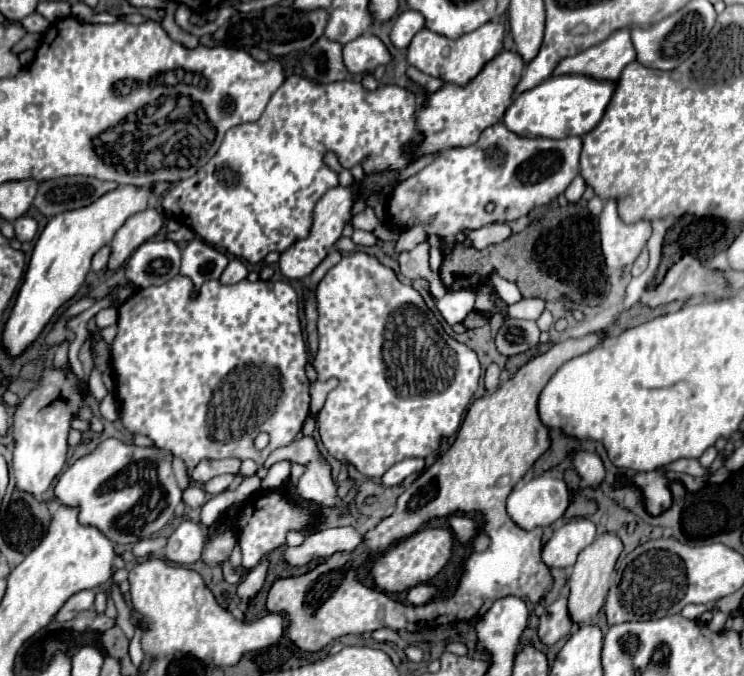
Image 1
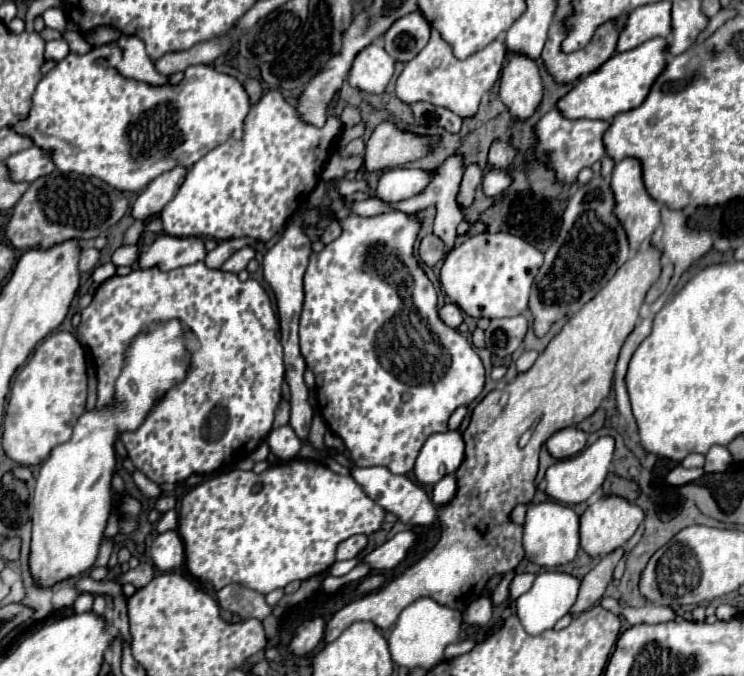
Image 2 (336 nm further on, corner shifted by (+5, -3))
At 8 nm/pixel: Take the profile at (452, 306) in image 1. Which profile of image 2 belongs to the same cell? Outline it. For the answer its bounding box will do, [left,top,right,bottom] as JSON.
[440,303,462,329]

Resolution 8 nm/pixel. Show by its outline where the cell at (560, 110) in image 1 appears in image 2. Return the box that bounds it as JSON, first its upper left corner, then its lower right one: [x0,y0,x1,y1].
[556,37,666,121]

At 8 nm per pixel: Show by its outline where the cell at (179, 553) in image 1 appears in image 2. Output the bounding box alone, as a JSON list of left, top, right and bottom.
[152,531,184,571]

